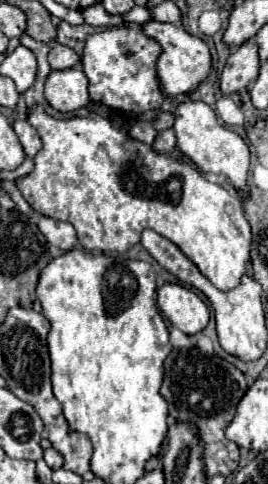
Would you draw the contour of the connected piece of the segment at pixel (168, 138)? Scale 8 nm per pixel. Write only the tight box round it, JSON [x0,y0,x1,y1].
[153,129,177,155]

